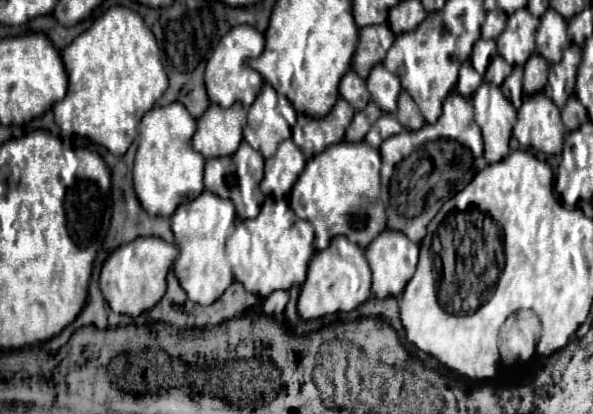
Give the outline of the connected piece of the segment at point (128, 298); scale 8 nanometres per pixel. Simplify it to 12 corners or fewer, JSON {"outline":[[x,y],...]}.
{"outline":[[133,240],[121,277],[111,252],[99,276],[111,310],[139,316],[165,294],[177,248]]}

